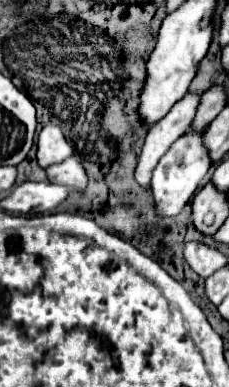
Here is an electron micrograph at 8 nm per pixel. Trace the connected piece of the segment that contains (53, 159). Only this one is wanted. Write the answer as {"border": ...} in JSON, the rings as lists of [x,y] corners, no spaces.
{"border":[[[46,125],[42,127],[38,135],[38,151],[36,159],[42,169],[48,169],[54,163],[62,163],[66,157],[72,157],[74,149],[66,141],[64,133],[56,125]]]}

